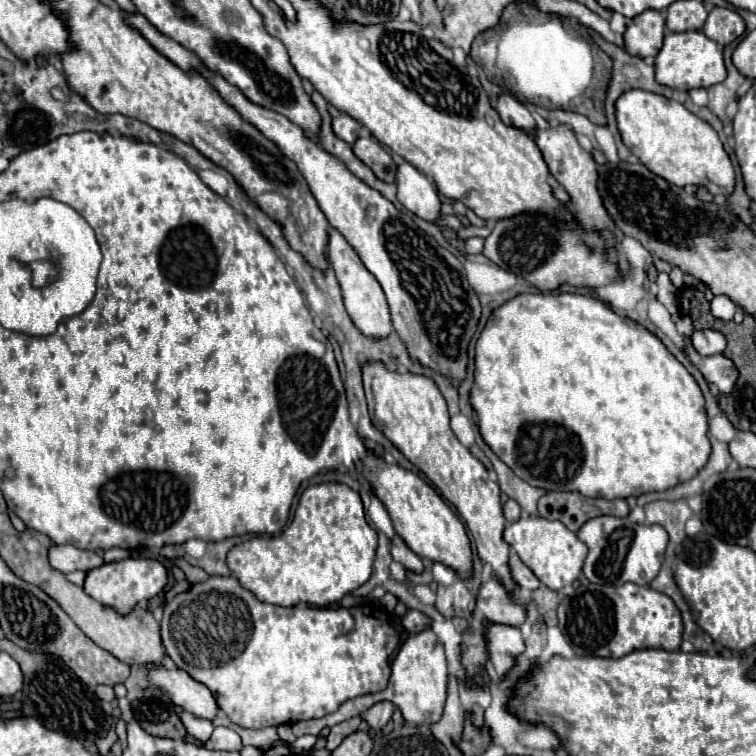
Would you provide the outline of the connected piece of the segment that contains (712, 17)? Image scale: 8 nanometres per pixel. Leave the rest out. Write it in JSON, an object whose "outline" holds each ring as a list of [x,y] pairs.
{"outline":[[[713,8],[703,26],[703,34],[721,46],[737,40],[745,32],[743,18],[731,8]]]}

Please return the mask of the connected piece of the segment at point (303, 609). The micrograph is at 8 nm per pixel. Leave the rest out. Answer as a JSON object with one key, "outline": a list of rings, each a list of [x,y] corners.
{"outline":[[[211,576],[207,582],[193,584],[187,592],[177,594],[171,602],[167,602],[163,620],[161,620],[161,638],[167,656],[189,676],[193,676],[197,682],[205,684],[213,696],[217,698],[217,706],[227,714],[227,718],[241,726],[241,728],[267,728],[267,726],[279,726],[279,724],[295,724],[299,720],[311,720],[311,718],[323,718],[331,712],[335,712],[345,700],[381,692],[385,690],[389,676],[391,676],[391,656],[395,648],[399,646],[399,634],[395,628],[387,622],[385,612],[379,606],[355,606],[355,608],[315,608],[315,606],[293,606],[293,608],[281,608],[273,604],[259,602],[249,590],[245,590],[235,576]]]}

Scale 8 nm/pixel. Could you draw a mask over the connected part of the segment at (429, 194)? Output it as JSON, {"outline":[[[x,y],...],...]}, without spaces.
{"outline":[[[403,162],[397,170],[397,198],[415,216],[433,222],[441,212],[441,200],[435,184],[429,176],[419,172],[415,166]]]}

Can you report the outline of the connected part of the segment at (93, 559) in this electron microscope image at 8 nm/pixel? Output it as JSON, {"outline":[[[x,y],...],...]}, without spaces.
{"outline":[[[51,546],[49,562],[53,568],[61,570],[63,574],[73,570],[89,572],[103,564],[103,558],[91,550],[79,550],[75,546]]]}

